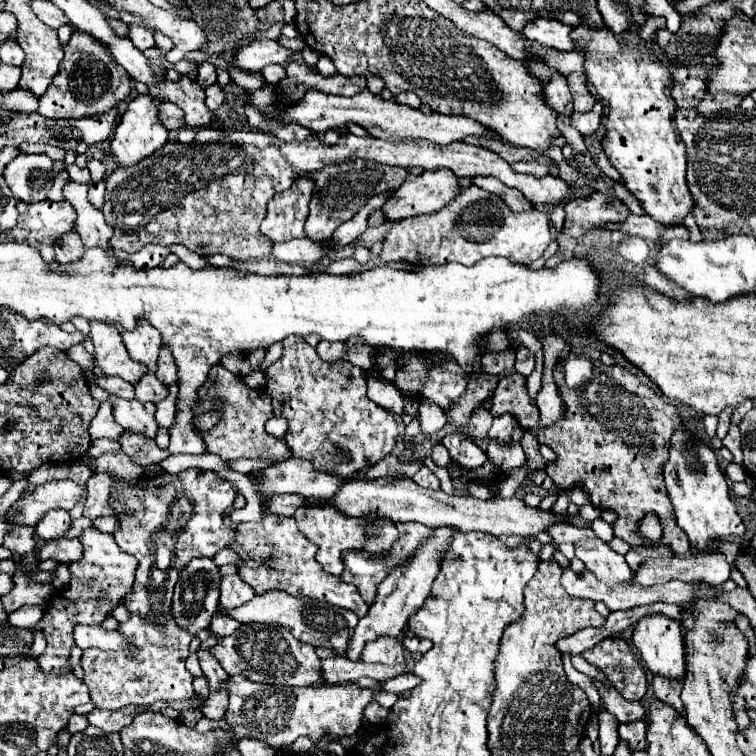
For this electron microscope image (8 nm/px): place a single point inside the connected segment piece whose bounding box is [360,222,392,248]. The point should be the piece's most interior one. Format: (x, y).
(372, 235)

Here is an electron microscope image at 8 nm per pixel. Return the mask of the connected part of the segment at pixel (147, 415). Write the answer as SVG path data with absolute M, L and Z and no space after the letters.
M106 392L106 396L102 396L102 400L108 400L114 404L114 418L124 430L138 432L138 434L144 434L148 438L156 436L158 426L154 420L154 412L156 412L154 404L142 404L138 400L116 398L108 392Z

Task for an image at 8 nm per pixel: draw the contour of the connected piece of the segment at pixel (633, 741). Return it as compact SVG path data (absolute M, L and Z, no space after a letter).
M634 720L628 724L618 724L618 738L628 742L628 748L632 752L644 750L646 748L646 722Z

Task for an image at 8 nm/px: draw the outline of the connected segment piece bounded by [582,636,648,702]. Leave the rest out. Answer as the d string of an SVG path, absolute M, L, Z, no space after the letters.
M606 638L584 650L582 656L586 662L596 666L610 684L626 698L626 700L644 700L648 694L648 672L640 668L640 658L626 638Z

